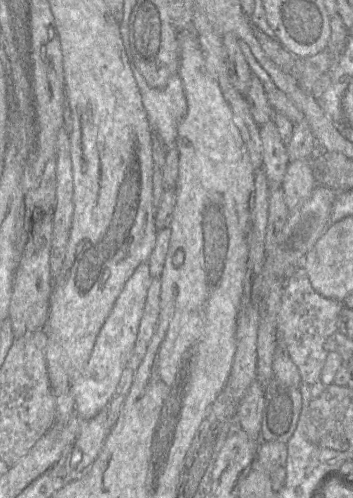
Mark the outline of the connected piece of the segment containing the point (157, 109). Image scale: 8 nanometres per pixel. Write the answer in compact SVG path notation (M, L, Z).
M131 66L142 96L152 132L162 140L167 152L175 148L177 128L187 112L187 100L181 78L172 76L163 88L151 88L135 66Z

